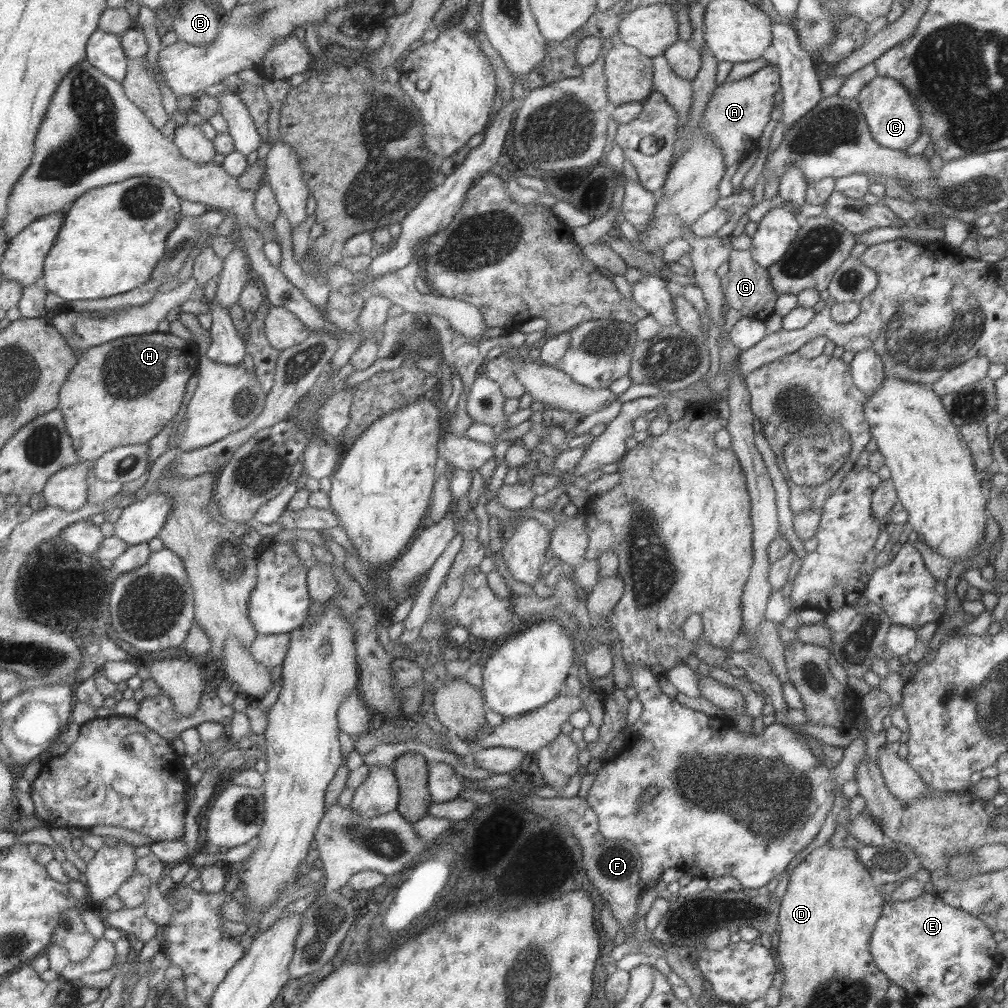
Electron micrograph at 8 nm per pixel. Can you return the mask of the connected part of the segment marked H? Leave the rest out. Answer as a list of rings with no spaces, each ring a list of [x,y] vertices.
[[[161,332],[117,338],[117,340],[113,340],[107,344],[87,349],[87,352],[79,357],[77,366],[71,371],[69,378],[60,390],[59,407],[61,412],[64,413],[66,423],[68,424],[69,436],[72,436],[77,454],[83,461],[91,462],[100,459],[106,452],[114,448],[127,444],[147,444],[150,440],[153,440],[155,436],[164,430],[167,423],[171,423],[176,418],[177,413],[182,409],[185,395],[188,394],[188,382],[198,371],[200,358],[201,355],[199,355],[197,342],[188,342],[187,340],[183,340],[183,338],[179,338],[179,336],[175,336],[175,334]]]

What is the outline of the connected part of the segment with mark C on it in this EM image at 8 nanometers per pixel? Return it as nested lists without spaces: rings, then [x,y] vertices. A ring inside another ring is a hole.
[[[875,76],[856,94],[866,125],[873,140],[885,148],[903,151],[911,146],[920,132],[920,116],[909,93],[897,82],[887,77]]]

